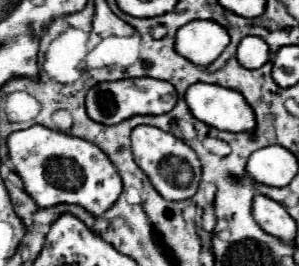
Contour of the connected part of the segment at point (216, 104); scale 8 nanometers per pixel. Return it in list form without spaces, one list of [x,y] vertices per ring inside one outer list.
[[[198,82],[186,92],[186,102],[194,118],[212,128],[228,132],[256,130],[256,114],[236,90]]]

